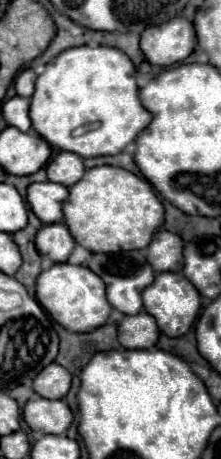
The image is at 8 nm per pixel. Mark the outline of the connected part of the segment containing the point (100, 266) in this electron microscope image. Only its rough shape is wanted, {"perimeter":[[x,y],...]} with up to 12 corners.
{"perimeter":[[142,250],[92,254],[88,268],[122,314],[142,312],[154,270]]}

